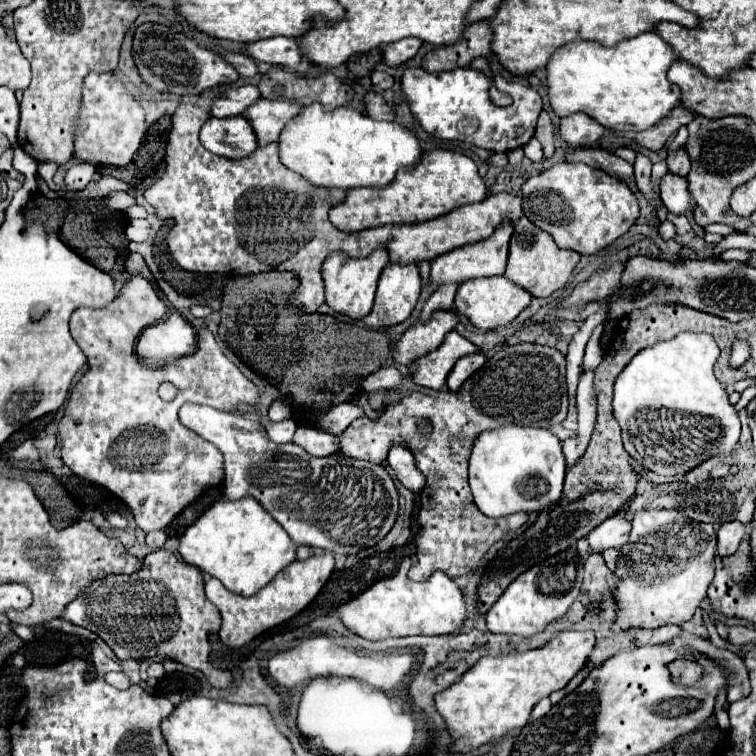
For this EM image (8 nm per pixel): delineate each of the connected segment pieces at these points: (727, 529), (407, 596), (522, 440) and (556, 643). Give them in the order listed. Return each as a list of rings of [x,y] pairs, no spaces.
[[[726,522],[718,530],[718,556],[732,556],[738,550],[740,540],[746,534],[746,526],[740,522]]]
[[[402,560],[398,572],[386,580],[376,582],[360,596],[338,608],[340,620],[358,636],[368,640],[386,640],[398,636],[414,634],[454,634],[462,628],[466,620],[466,602],[458,584],[442,570],[434,572],[424,582],[414,582],[408,578],[410,560]]]
[[[506,426],[482,432],[470,456],[470,488],[476,506],[488,518],[516,512],[540,512],[560,500],[566,474],[562,442],[544,428]]]
[[[560,632],[554,636],[546,646],[522,652],[522,654],[508,654],[508,656],[486,656],[476,666],[472,666],[458,682],[454,682],[450,688],[436,694],[436,708],[444,716],[446,726],[452,734],[452,750],[454,752],[472,752],[478,746],[500,740],[504,734],[508,734],[514,728],[522,728],[536,702],[550,696],[554,690],[562,690],[586,664],[588,656],[592,654],[596,646],[596,636],[590,632]]]

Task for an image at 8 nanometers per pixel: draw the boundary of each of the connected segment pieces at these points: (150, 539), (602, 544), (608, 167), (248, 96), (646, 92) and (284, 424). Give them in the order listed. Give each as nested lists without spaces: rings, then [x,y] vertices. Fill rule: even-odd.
[[[156,530],[156,532],[148,532],[148,534],[146,534],[146,544],[148,544],[150,548],[158,550],[158,548],[162,548],[162,546],[164,546],[166,538],[168,538],[168,536],[166,536],[162,530]]]
[[[624,510],[604,520],[598,528],[588,534],[588,544],[592,552],[604,552],[608,548],[620,550],[628,542],[630,522],[624,518]]]
[[[578,148],[576,152],[568,154],[568,162],[584,162],[592,168],[600,168],[610,176],[616,176],[618,180],[628,180],[634,176],[632,164],[598,148]]]
[[[240,86],[232,88],[226,94],[218,96],[216,102],[212,104],[212,116],[216,118],[226,118],[226,116],[238,116],[244,114],[244,110],[260,100],[260,90],[258,86]]]
[[[656,32],[638,34],[636,38],[622,40],[612,48],[600,46],[600,42],[568,42],[560,50],[556,50],[556,54],[550,58],[546,66],[546,86],[550,104],[558,116],[584,112],[610,130],[648,130],[656,126],[660,120],[664,120],[680,104],[682,90],[666,78],[668,68],[676,60],[678,56],[674,54],[674,48],[666,44]]]
[[[264,418],[264,428],[268,430],[268,436],[274,442],[290,442],[296,430],[296,422],[294,420],[282,420],[282,422],[270,422],[268,418]]]

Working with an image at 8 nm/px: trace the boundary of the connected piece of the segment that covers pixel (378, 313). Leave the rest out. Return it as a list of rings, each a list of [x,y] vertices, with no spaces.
[[[388,264],[378,282],[376,302],[362,322],[368,328],[388,328],[410,318],[422,288],[416,264]]]

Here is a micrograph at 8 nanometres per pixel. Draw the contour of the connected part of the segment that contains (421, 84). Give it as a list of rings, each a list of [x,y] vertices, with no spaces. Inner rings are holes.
[[[422,66],[406,68],[400,84],[404,100],[410,104],[410,112],[418,118],[428,134],[442,140],[464,140],[490,152],[508,152],[524,146],[534,136],[536,120],[542,110],[542,96],[534,88],[509,82],[502,76],[488,78],[474,68],[444,72],[428,72]],[[494,82],[500,92],[512,96],[510,106],[502,108],[492,102],[488,88]]]

